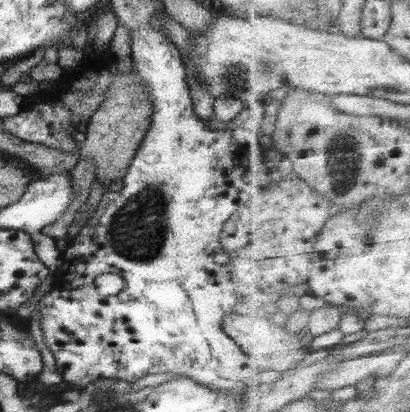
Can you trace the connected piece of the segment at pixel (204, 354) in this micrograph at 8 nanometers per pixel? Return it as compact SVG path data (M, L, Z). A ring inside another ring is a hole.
M160 16L152 22L148 22L148 24L136 26L131 31L130 39L132 39L131 56L133 57L133 63L136 63L136 71L138 71L140 79L146 87L146 93L152 101L153 111L151 112L152 116L150 116L152 122L150 122L150 128L146 130L142 143L128 166L128 172L122 177L123 188L118 192L106 192L102 195L102 199L93 215L90 216L90 220L87 220L82 229L70 239L67 249L62 251L62 265L53 274L54 280L51 291L46 293L38 303L37 310L42 314L41 326L44 332L44 341L54 354L54 358L56 358L57 367L55 371L62 374L63 379L68 383L80 385L83 388L98 379L118 379L132 383L145 375L173 373L193 379L196 383L204 385L204 387L210 387L212 391L224 391L224 393L234 393L234 395L242 395L242 393L250 391L252 387L258 387L258 391L260 391L260 388L269 378L262 370L261 361L254 362L247 359L241 347L222 330L222 319L228 313L232 313L234 303L242 301L244 295L251 295L251 292L250 289L240 289L240 285L232 281L232 276L235 273L232 271L232 267L228 265L230 259L228 259L228 253L222 249L218 235L220 235L226 219L246 199L252 199L252 185L258 183L258 199L260 199L260 187L262 187L262 193L274 188L276 186L276 176L264 165L265 157L263 155L260 159L248 159L248 155L256 153L257 150L245 150L230 130L212 130L209 128L208 120L200 119L196 115L193 109L193 99L190 90L188 90L188 82L186 82L186 67L184 67L186 63L180 57L178 46L160 28ZM102 273L120 275L126 280L126 287L118 295L108 295L108 297L105 295L103 297L98 294L94 283L94 279Z

